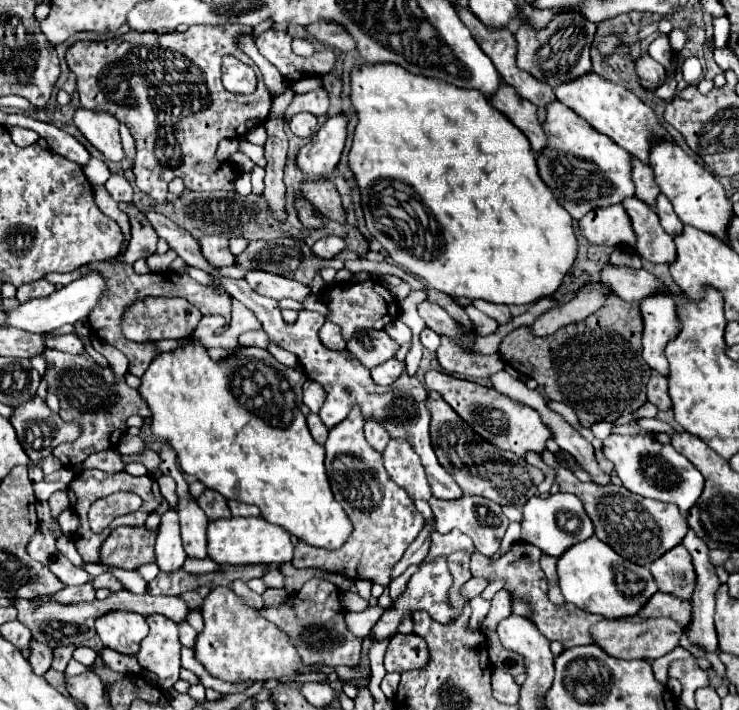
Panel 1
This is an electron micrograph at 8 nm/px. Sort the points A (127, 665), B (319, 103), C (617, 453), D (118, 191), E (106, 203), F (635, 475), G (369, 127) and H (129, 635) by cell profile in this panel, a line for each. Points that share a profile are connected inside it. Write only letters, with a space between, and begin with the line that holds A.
A
B
C F
D
E
G
H

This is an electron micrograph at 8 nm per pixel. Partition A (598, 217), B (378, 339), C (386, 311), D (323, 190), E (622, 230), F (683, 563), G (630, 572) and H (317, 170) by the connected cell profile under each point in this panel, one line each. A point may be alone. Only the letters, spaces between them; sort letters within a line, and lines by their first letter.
A E
B
C
D
F
G
H

